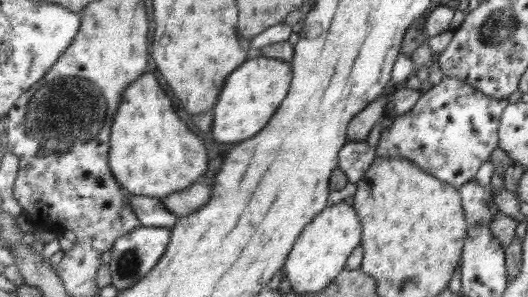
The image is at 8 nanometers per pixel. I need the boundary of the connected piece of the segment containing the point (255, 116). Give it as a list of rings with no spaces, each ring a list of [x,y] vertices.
[[[256,54],[254,59],[242,63],[234,75],[226,80],[226,89],[221,91],[222,99],[218,99],[218,107],[214,107],[214,139],[220,143],[234,143],[254,137],[266,122],[278,110],[284,97],[287,96],[293,71],[286,60]]]

